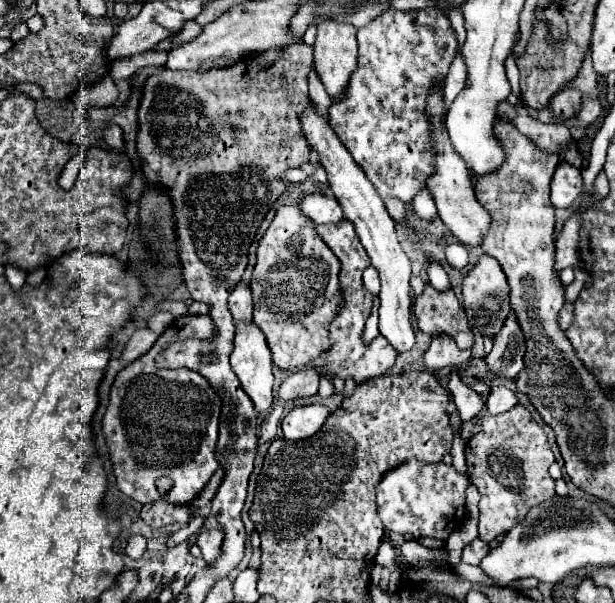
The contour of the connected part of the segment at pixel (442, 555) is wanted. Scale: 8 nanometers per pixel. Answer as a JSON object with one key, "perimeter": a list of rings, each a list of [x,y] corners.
{"perimeter":[[[406,540],[402,546],[400,546],[400,556],[404,558],[404,562],[412,564],[412,566],[420,566],[422,560],[442,560],[446,562],[448,560],[448,552],[444,548],[440,550],[430,550],[422,544],[418,544],[416,540]]]}

